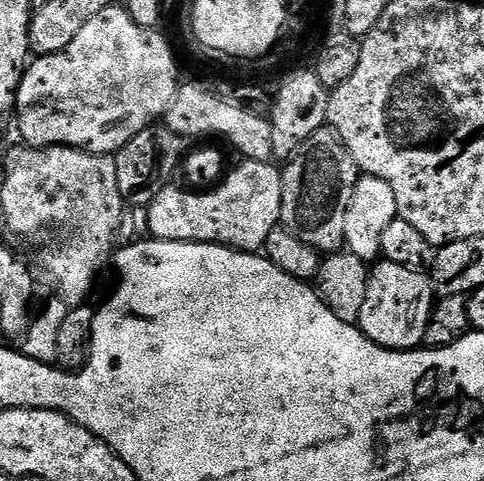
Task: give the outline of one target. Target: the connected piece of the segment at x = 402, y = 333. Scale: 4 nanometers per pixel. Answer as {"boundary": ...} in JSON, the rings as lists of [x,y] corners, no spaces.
{"boundary":[[[380,260],[371,267],[358,325],[370,341],[387,350],[414,350],[426,336],[433,305],[434,287],[427,273]]]}

